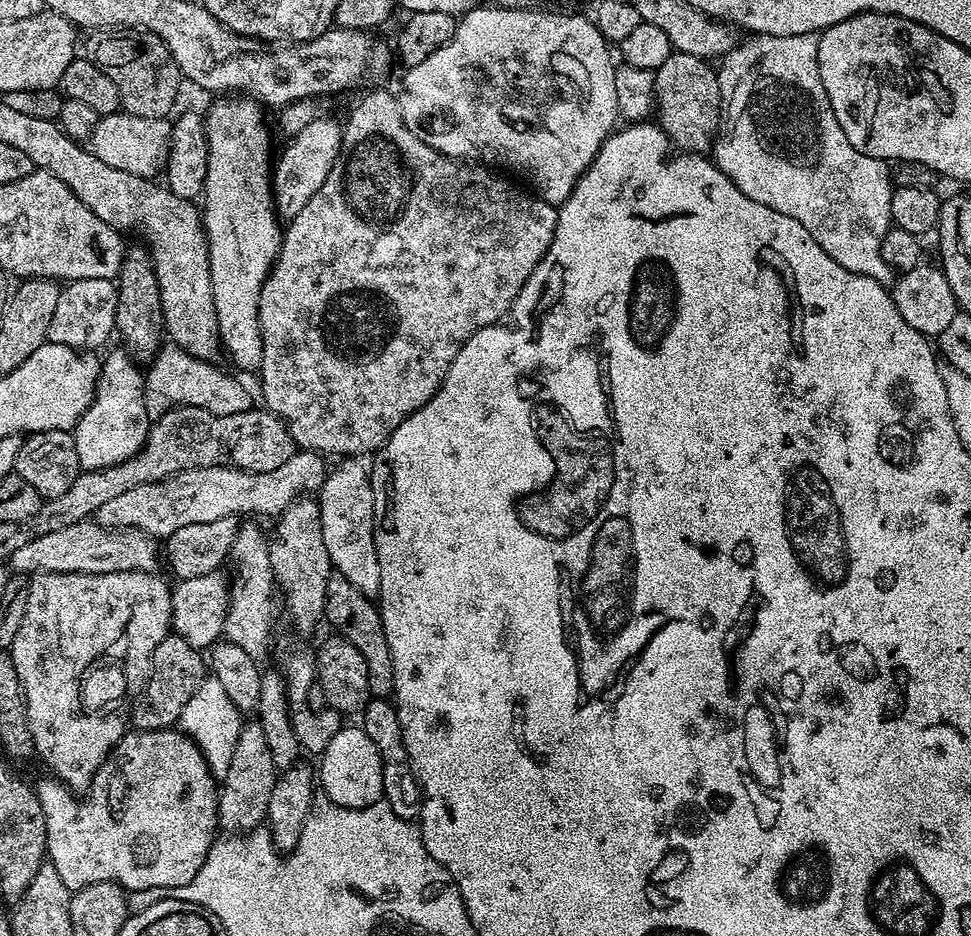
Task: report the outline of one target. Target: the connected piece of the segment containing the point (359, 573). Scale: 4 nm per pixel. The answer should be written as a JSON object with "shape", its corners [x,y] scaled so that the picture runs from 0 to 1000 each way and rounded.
{"shape":[[[354,489],[346,501],[334,510],[327,527],[332,579],[336,579],[336,592],[340,592],[345,614],[356,618],[369,626],[380,639],[390,638],[393,611],[389,609],[389,588],[385,579],[387,550],[385,549],[385,524],[380,501],[370,490]]]}

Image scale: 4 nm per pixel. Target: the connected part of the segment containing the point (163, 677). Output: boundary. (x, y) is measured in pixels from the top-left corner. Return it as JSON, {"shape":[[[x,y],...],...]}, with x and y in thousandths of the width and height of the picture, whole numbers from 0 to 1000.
{"shape":[[[175,677],[163,690],[157,700],[157,715],[152,728],[140,745],[135,757],[137,779],[146,782],[163,782],[167,778],[177,778],[192,759],[200,737],[212,725],[212,705],[203,693],[197,692],[187,681]]]}

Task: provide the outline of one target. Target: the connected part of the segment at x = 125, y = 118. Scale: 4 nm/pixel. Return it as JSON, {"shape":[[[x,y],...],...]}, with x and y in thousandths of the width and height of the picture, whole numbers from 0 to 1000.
{"shape":[[[130,119],[115,120],[113,123],[102,125],[102,128],[91,149],[91,158],[99,168],[103,169],[111,177],[117,181],[127,182],[132,186],[138,186],[140,189],[157,190],[161,184],[168,181],[172,170],[172,160],[174,147],[177,145],[177,131],[172,126],[152,127],[143,126],[142,123],[134,123]]]}

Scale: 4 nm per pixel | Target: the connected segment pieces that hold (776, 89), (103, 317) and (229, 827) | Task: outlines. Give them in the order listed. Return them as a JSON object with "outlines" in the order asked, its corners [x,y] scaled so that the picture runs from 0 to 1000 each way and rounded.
{"outlines":[[[[838,34],[818,36],[817,38],[779,36],[770,41],[767,47],[766,44],[759,46],[756,54],[751,56],[740,65],[742,101],[746,112],[744,115],[744,143],[738,144],[735,151],[735,163],[737,162],[735,174],[746,182],[748,190],[752,190],[752,194],[756,194],[756,199],[760,199],[760,203],[764,203],[764,207],[768,207],[768,212],[777,212],[777,216],[785,216],[785,220],[793,220],[793,224],[801,224],[801,229],[809,229],[814,233],[818,233],[818,237],[826,237],[826,241],[830,241],[830,246],[834,246],[834,254],[838,254],[838,259],[842,259],[842,263],[847,263],[847,267],[851,267],[851,271],[855,271],[855,276],[859,276],[859,280],[863,280],[863,284],[907,301],[915,301],[920,298],[921,288],[912,280],[906,264],[908,254],[912,254],[916,244],[920,243],[917,218],[921,196],[919,197],[919,188],[915,185],[916,176],[909,171],[896,169],[892,165],[880,160],[880,156],[875,156],[875,152],[871,152],[871,143],[867,143],[867,135],[863,135],[863,126],[859,126],[859,118],[855,113],[851,92],[847,92],[847,79],[842,75],[843,48],[843,37]]],[[[111,298],[71,300],[62,311],[59,330],[49,349],[49,363],[79,374],[99,374],[118,354],[120,335],[119,302]]],[[[266,771],[252,772],[245,784],[245,797],[241,810],[237,810],[237,823],[225,838],[222,871],[228,886],[235,891],[250,891],[273,879],[278,848],[284,839],[286,823],[278,810],[274,797],[274,784]]]]}

